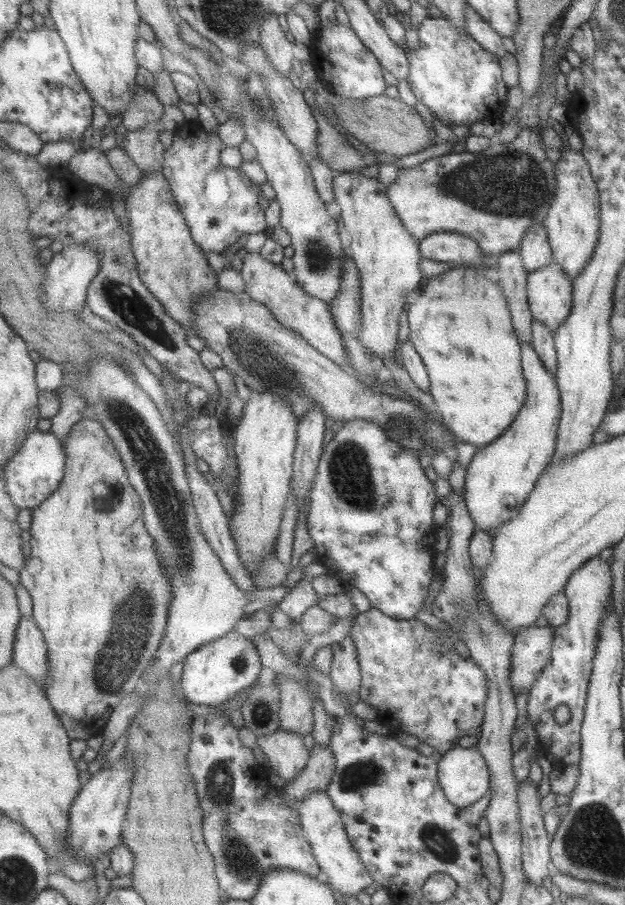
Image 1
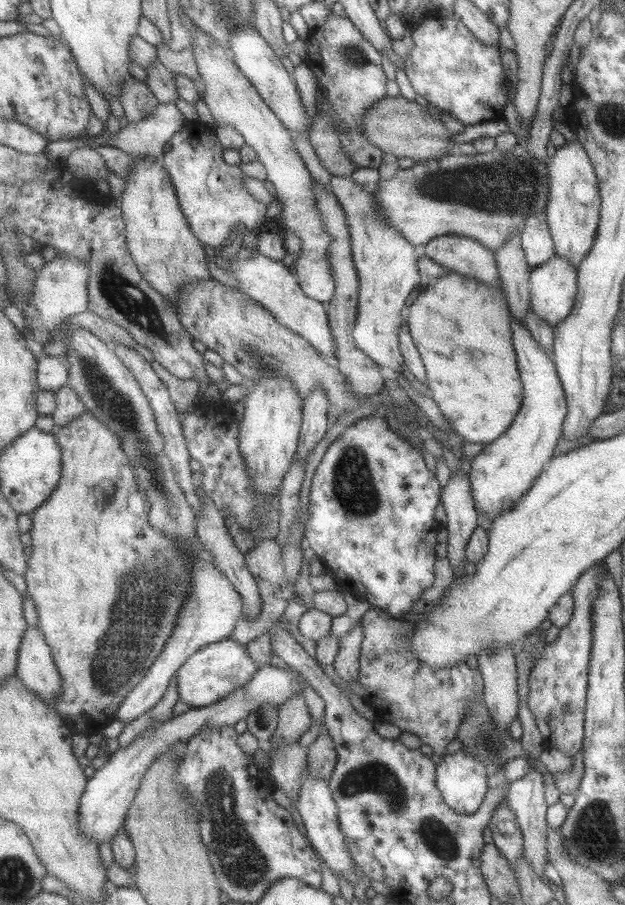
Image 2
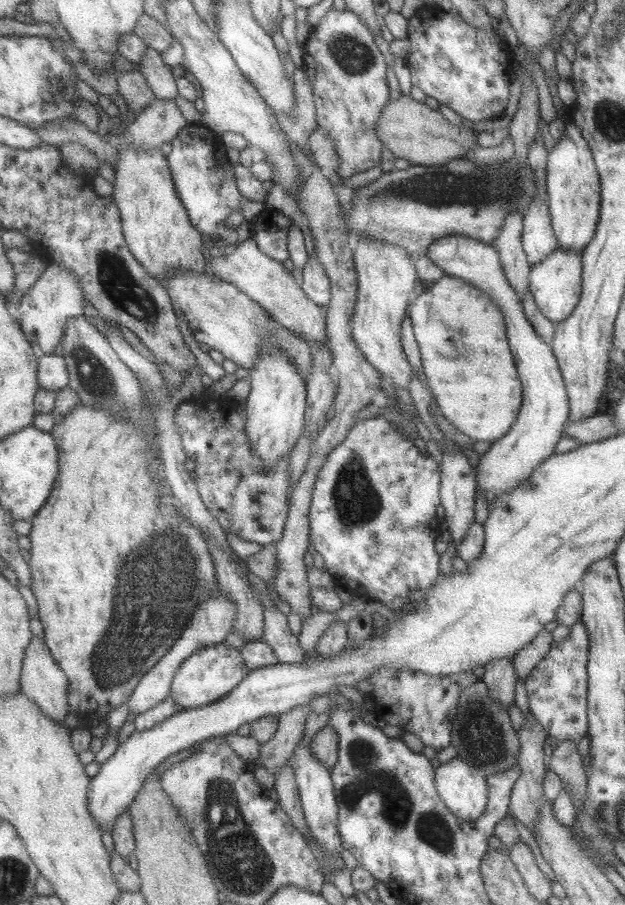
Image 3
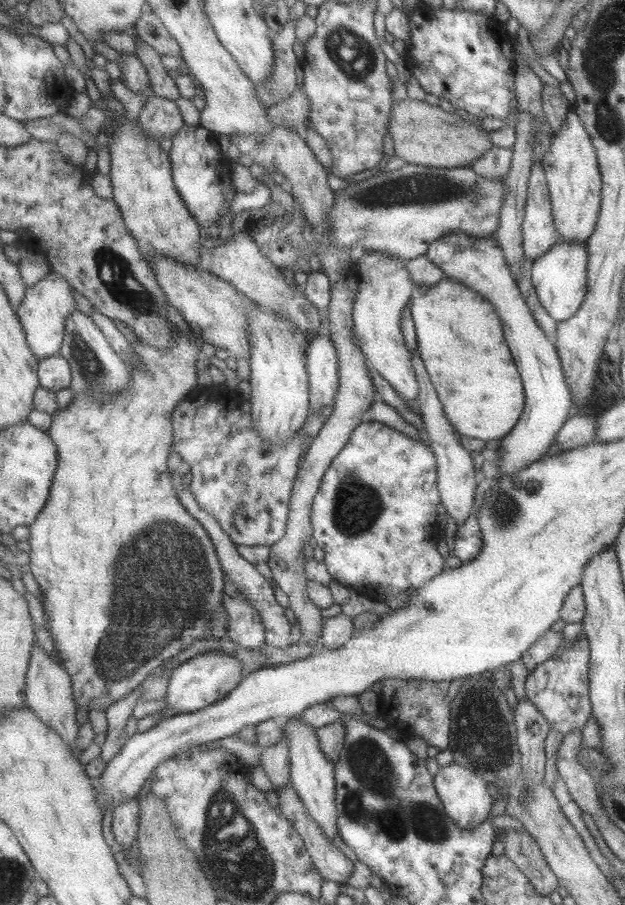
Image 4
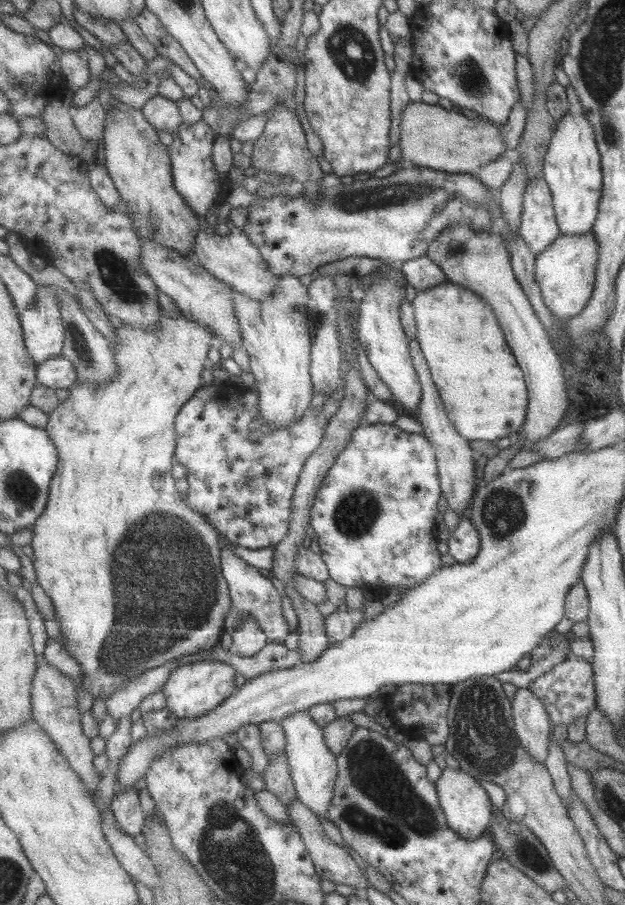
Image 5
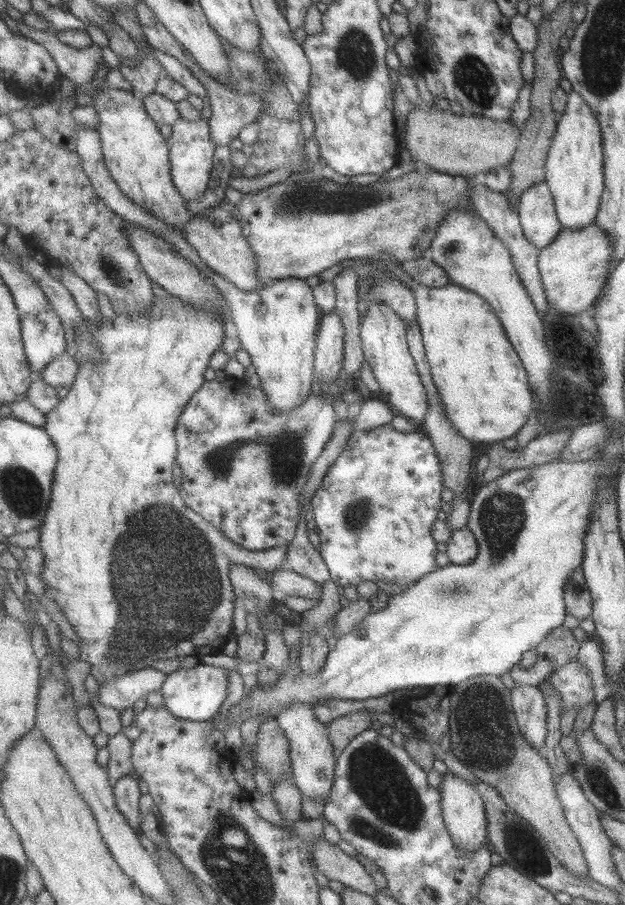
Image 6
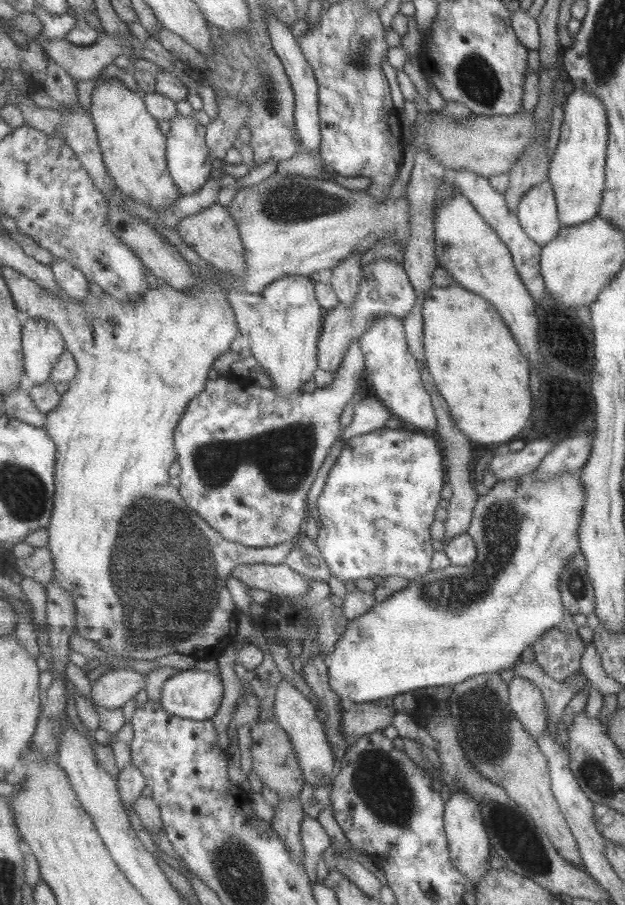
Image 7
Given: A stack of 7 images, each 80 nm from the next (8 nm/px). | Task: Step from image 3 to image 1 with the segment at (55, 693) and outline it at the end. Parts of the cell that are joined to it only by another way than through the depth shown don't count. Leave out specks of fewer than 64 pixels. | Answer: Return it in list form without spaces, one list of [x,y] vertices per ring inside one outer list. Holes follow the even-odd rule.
[[[22,618],[16,634],[14,662],[46,688],[48,683],[48,642],[34,618]]]

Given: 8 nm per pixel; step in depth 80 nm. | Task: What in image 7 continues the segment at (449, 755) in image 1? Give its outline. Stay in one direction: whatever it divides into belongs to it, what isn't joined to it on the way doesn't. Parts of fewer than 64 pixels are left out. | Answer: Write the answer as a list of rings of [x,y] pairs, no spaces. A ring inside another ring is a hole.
[[[453,792],[445,802],[445,835],[447,836],[452,862],[457,871],[475,883],[487,874],[489,870],[489,857],[492,854],[487,834],[477,808],[477,802],[469,798],[465,792]]]

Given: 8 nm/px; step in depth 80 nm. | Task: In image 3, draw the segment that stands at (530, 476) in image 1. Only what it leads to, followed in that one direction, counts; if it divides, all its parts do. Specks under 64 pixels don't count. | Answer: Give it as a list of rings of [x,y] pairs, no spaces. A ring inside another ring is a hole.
[[[449,235],[448,237],[441,237],[433,241],[424,253],[429,260],[432,260],[439,268],[442,268],[445,274],[460,278],[467,281],[470,285],[476,286],[483,293],[487,294],[493,305],[497,306],[502,314],[508,348],[510,354],[513,354],[516,372],[522,385],[522,401],[513,424],[511,424],[507,433],[494,441],[489,450],[479,457],[477,466],[472,470],[476,477],[476,488],[482,490],[487,505],[489,505],[490,500],[494,496],[506,490],[510,491],[514,486],[518,485],[518,482],[529,478],[529,475],[538,464],[542,464],[545,459],[554,454],[553,449],[559,438],[561,438],[564,426],[568,422],[568,398],[563,378],[561,377],[556,358],[553,357],[551,346],[545,345],[545,342],[535,335],[533,327],[527,323],[525,315],[523,315],[522,303],[519,303],[515,292],[513,292],[513,289],[505,280],[505,275],[499,264],[499,257],[493,244],[483,244],[477,239],[463,235]]]

